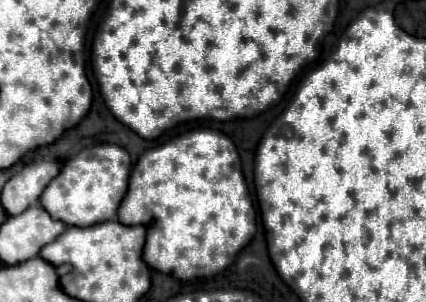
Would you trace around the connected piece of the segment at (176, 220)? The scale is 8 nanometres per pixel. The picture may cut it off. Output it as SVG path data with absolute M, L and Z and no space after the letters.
M215 130L187 131L141 154L129 176L129 188L119 206L117 220L121 224L143 224L147 228L143 246L145 264L179 280L209 278L223 272L233 262L233 256L253 238L257 228L237 148L229 146L229 138Z

